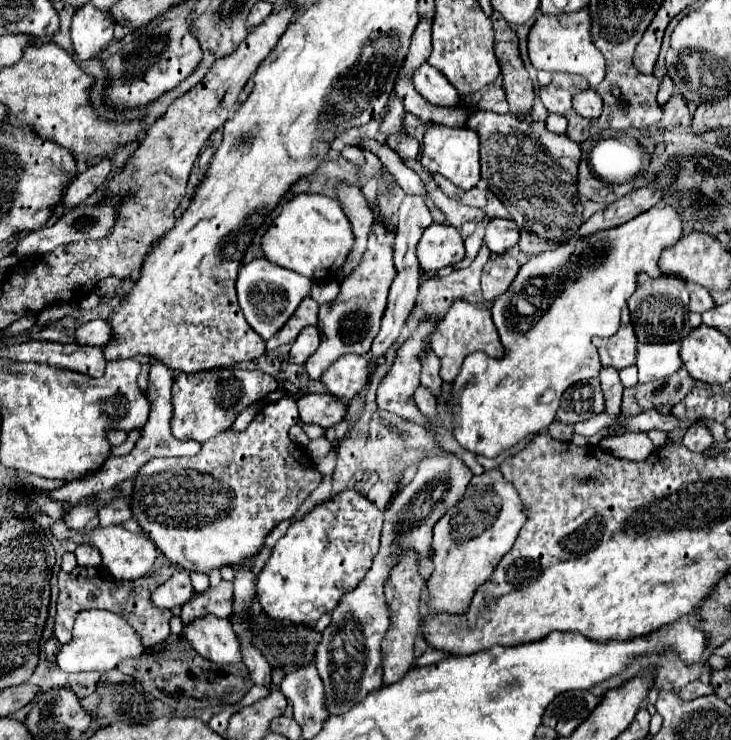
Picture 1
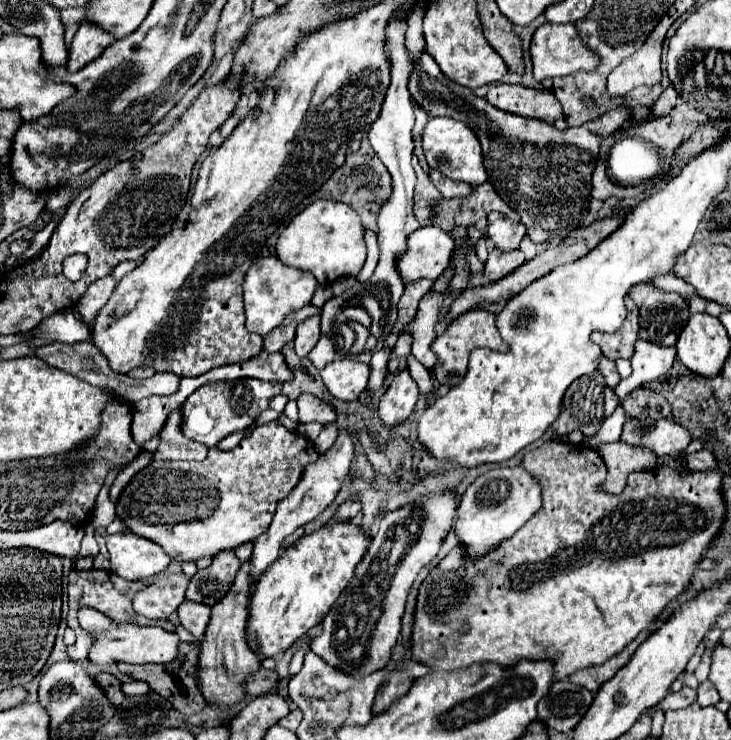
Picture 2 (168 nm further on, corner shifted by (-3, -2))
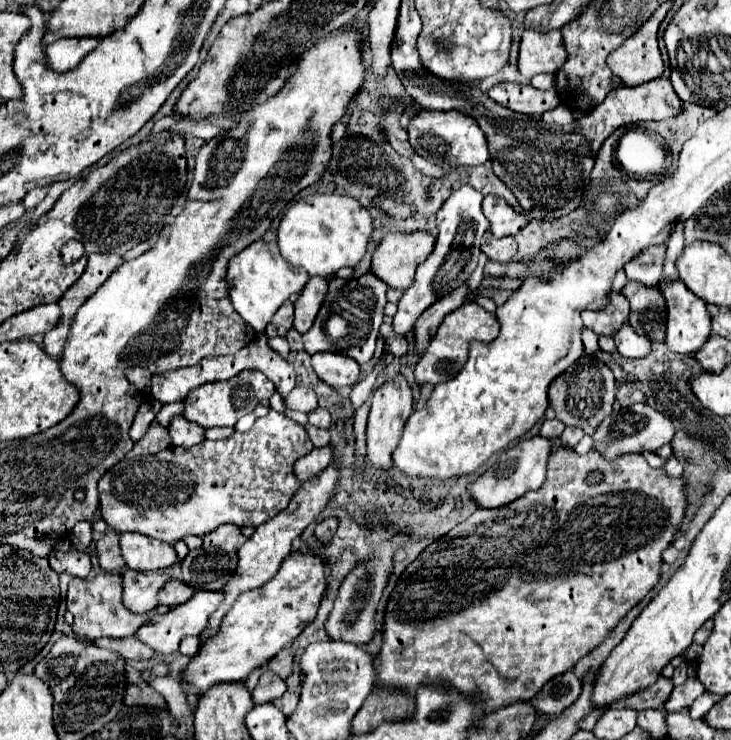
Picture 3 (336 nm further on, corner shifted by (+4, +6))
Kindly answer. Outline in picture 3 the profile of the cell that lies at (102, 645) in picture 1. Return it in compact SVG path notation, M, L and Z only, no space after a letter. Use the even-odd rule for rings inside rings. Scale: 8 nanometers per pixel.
M196 592L196 596L192 596L192 600L188 600L188 604L176 606L166 614L156 614L156 618L148 618L146 624L142 624L142 628L136 630L136 638L144 644L148 644L152 650L156 650L158 654L172 654L178 650L178 644L184 636L198 636L208 622L208 616L220 606L220 602L224 600L222 592Z

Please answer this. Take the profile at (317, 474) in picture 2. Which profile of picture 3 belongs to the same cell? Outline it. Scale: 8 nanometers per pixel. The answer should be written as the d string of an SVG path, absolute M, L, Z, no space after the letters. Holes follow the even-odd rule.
M332 444L322 446L322 448L314 448L310 454L298 458L294 462L294 476L300 482L308 482L314 476L318 476L320 472L324 472L324 468L328 468L334 462L334 448Z

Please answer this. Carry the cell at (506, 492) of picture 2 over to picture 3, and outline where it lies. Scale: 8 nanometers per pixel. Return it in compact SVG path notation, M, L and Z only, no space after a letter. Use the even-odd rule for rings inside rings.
M542 436L522 440L516 446L508 448L498 458L498 464L494 464L482 476L478 476L474 482L468 484L468 494L470 494L472 502L478 508L486 508L486 510L502 508L502 506L512 504L520 496L524 496L526 492L538 490L542 486L542 482L544 482L544 476L546 476L548 454L550 454L550 442L546 438L542 438Z

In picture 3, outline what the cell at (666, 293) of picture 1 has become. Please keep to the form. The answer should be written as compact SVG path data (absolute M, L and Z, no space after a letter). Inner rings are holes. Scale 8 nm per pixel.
M628 282L622 294L630 300L630 326L648 340L664 342L666 338L666 300L656 286L644 286L640 282Z

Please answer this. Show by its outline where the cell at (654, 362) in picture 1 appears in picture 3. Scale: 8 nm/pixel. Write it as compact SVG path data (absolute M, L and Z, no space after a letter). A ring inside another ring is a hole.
M624 324L624 328L620 328L620 332L614 336L614 342L618 346L618 352L624 358L644 358L652 352L652 340L646 340L644 336L638 336L630 324Z

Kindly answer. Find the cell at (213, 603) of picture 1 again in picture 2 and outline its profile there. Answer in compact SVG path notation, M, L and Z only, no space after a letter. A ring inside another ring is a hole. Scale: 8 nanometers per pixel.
M235 550L219 552L219 556L213 558L209 568L199 570L191 578L189 588L187 588L187 600L195 600L195 602L213 606L225 596L225 592L229 592L239 566L241 562L235 556Z

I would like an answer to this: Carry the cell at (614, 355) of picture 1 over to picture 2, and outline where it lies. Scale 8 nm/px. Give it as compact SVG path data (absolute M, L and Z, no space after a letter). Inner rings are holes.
M625 300L627 306L627 318L623 322L623 326L611 334L605 332L593 332L591 338L593 342L597 342L601 346L601 352L609 358L609 360L617 360L617 358L631 358L633 352L633 344L637 340L637 332L639 332L639 312L635 308L635 304L631 300Z

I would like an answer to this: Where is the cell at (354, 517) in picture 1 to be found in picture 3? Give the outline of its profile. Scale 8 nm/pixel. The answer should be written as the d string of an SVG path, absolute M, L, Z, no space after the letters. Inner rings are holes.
M292 550L270 582L238 596L234 608L230 608L222 620L222 630L190 660L186 680L194 684L198 692L204 692L208 686L218 682L242 682L254 668L266 664L272 656L276 656L278 650L292 644L318 612L322 594L326 590L324 568L326 562L320 558L320 554L314 554L312 550Z

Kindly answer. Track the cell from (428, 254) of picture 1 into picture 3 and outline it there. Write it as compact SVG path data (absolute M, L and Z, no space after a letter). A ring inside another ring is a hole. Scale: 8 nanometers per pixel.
M426 230L410 234L390 232L378 244L372 256L372 272L390 288L406 290L412 286L416 266L428 258L436 238Z

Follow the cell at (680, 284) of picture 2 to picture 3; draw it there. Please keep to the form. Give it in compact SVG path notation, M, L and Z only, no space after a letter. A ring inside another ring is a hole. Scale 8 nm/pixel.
M666 246L646 248L636 260L632 260L624 266L628 280L636 280L646 286L658 286L662 280L664 254L666 254Z

